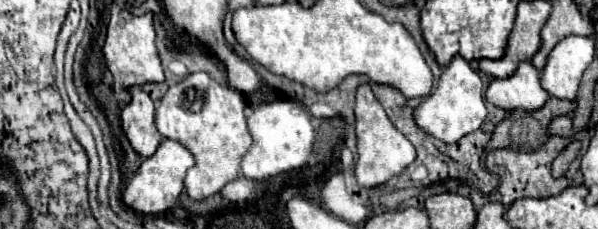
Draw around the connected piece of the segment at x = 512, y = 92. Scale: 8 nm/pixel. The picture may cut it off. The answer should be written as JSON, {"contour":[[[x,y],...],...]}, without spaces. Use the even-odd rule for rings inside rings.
{"contour":[[[524,61],[512,77],[492,79],[486,89],[486,99],[506,111],[536,111],[550,99],[540,85],[540,75],[542,73],[530,61]]]}

